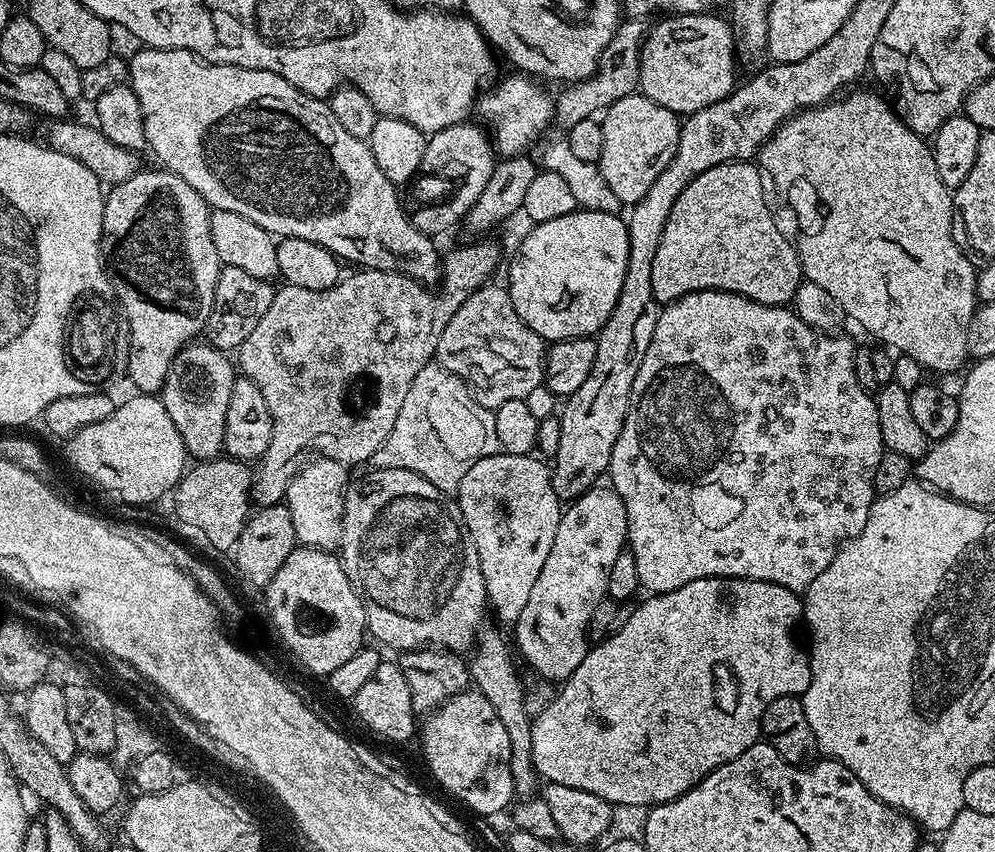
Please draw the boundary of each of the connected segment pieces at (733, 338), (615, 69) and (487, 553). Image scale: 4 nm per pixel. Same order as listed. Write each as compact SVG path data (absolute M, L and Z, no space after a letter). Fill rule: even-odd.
M691 292L673 304L663 305L658 326L654 326L654 338L650 338L650 350L646 350L646 358L642 358L642 366L638 366L638 378L634 378L622 434L618 434L618 442L614 442L614 454L610 454L606 473L607 479L612 479L610 487L626 506L627 547L634 558L634 566L638 566L641 589L655 594L678 590L678 586L698 582L698 578L743 576L746 580L774 582L791 592L803 593L810 582L834 562L845 543L866 526L870 506L878 495L874 470L878 470L885 450L873 393L867 392L854 374L854 344L844 334L819 332L802 322L791 307L759 304L733 292Z
M628 18L621 23L606 50L602 50L595 74L589 80L569 83L565 87L568 89L560 97L555 97L554 120L561 124L561 129L567 130L574 126L574 122L595 117L601 110L607 110L616 100L637 95L640 87L640 48L644 45L645 35L646 24L643 19Z
M499 451L494 456L481 456L460 480L458 503L470 530L470 538L478 550L478 562L486 582L491 611L496 611L502 623L514 626L518 622L518 614L522 614L530 599L534 582L538 582L538 574L542 574L542 566L550 555L550 546L554 546L554 534L558 534L562 502L552 485L552 469L536 454L519 456Z

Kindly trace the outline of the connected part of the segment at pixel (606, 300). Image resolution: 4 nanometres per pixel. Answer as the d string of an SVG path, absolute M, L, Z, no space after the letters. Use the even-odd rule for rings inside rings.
M577 210L562 214L562 218L550 218L550 222L532 224L529 229L512 256L506 281L518 318L522 318L522 322L526 322L526 326L545 342L595 337L606 318L610 318L618 294L622 294L622 282L626 278L626 264L632 249L627 223L615 212Z

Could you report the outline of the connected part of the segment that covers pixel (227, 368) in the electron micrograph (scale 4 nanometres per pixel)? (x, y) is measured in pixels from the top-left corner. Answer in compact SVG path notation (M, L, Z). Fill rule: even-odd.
M207 342L187 344L174 358L166 374L164 387L158 393L160 400L166 406L166 414L170 414L170 419L174 421L178 434L182 434L182 442L186 446L189 457L196 462L217 459L224 452L226 406L230 406L230 390L234 390L234 382L238 379L237 369L233 361L231 364L228 359L229 357L219 348Z

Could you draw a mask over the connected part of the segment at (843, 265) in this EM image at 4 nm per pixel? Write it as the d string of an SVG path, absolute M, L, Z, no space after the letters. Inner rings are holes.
M852 90L847 93L847 96L849 95L848 100L844 100L845 98L837 98L827 104L806 108L797 112L795 116L791 116L789 120L784 121L777 132L773 134L772 137L760 148L758 153L759 167L762 169L763 175L770 181L771 187L773 184L773 186L784 195L784 200L788 203L789 210L796 215L796 236L794 235L794 243L796 246L796 252L800 256L800 270L803 279L809 280L810 282L818 282L818 286L825 288L838 302L838 306L842 306L845 317L847 317L851 323L853 320L858 327L865 328L874 339L881 340L884 344L889 344L889 346L884 346L887 346L889 349L897 348L895 351L899 353L899 355L914 358L914 362L918 362L920 367L927 370L929 373L956 372L960 367L962 367L961 369L965 367L964 359L969 359L970 356L970 329L972 326L972 316L976 313L978 307L978 301L976 298L976 273L978 268L975 263L972 265L971 262L968 261L968 259L970 259L969 253L958 246L958 242L952 233L953 193L944 185L942 178L938 178L938 166L934 166L934 154L932 153L929 141L925 139L925 137L917 134L914 130L910 130L910 126L904 123L901 113L897 111L897 109L895 112L895 110L892 109L878 93L856 91L857 90Z

